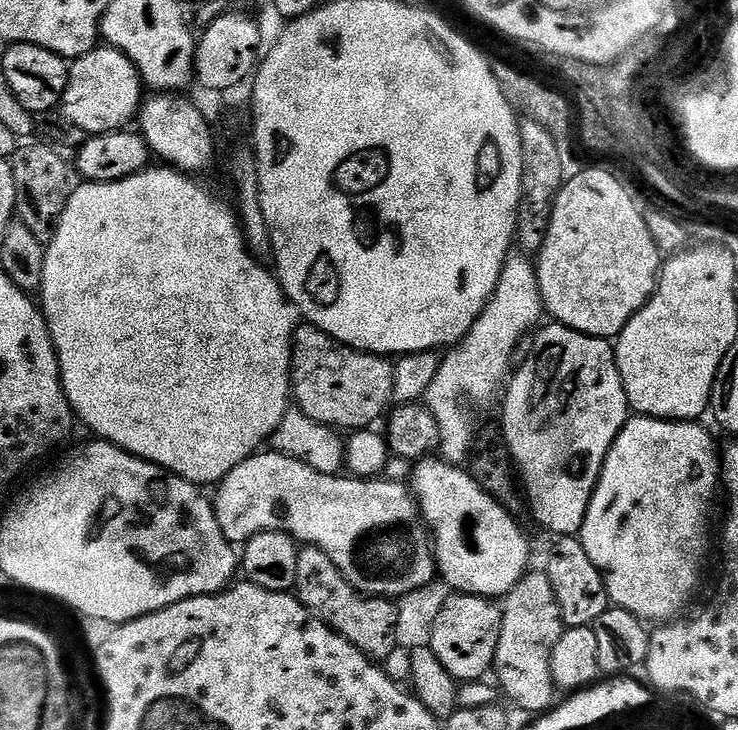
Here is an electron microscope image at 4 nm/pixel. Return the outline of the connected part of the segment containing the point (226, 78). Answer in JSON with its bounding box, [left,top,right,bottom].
[195,10,261,94]

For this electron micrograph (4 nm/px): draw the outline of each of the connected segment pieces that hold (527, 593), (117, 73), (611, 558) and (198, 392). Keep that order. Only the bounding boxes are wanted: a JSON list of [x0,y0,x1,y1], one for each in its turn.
[[494,570,564,714],[62,46,142,136],[578,415,718,622],[38,166,294,486]]

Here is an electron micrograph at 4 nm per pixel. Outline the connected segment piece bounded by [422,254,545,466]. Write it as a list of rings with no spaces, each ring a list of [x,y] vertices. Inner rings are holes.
[[[524,254],[508,255],[504,259],[498,286],[494,286],[494,294],[468,333],[443,353],[438,374],[434,374],[434,382],[430,382],[430,390],[426,390],[422,401],[430,414],[434,414],[434,422],[438,422],[438,452],[448,463],[460,466],[471,456],[478,436],[472,425],[476,420],[472,411],[488,408],[495,400],[497,403],[510,376],[511,355],[515,347],[541,323],[540,316],[544,315],[542,290],[538,286],[533,261]]]

